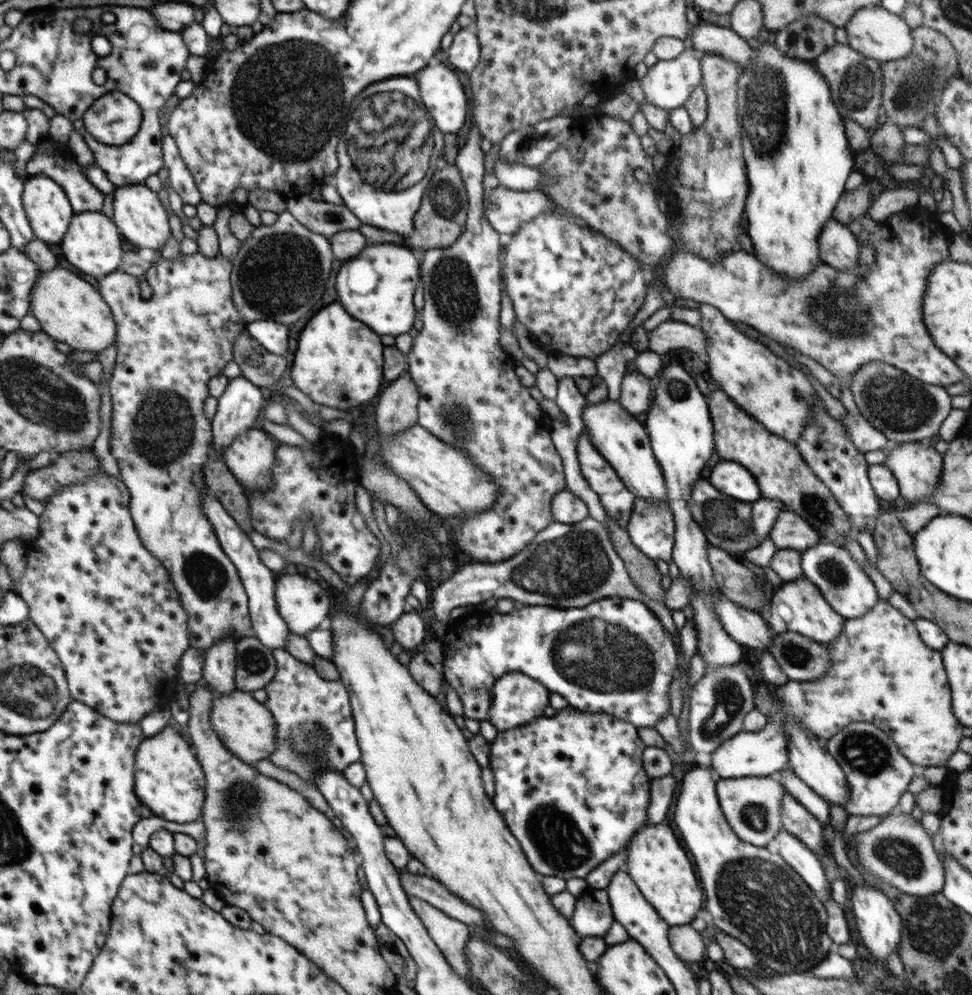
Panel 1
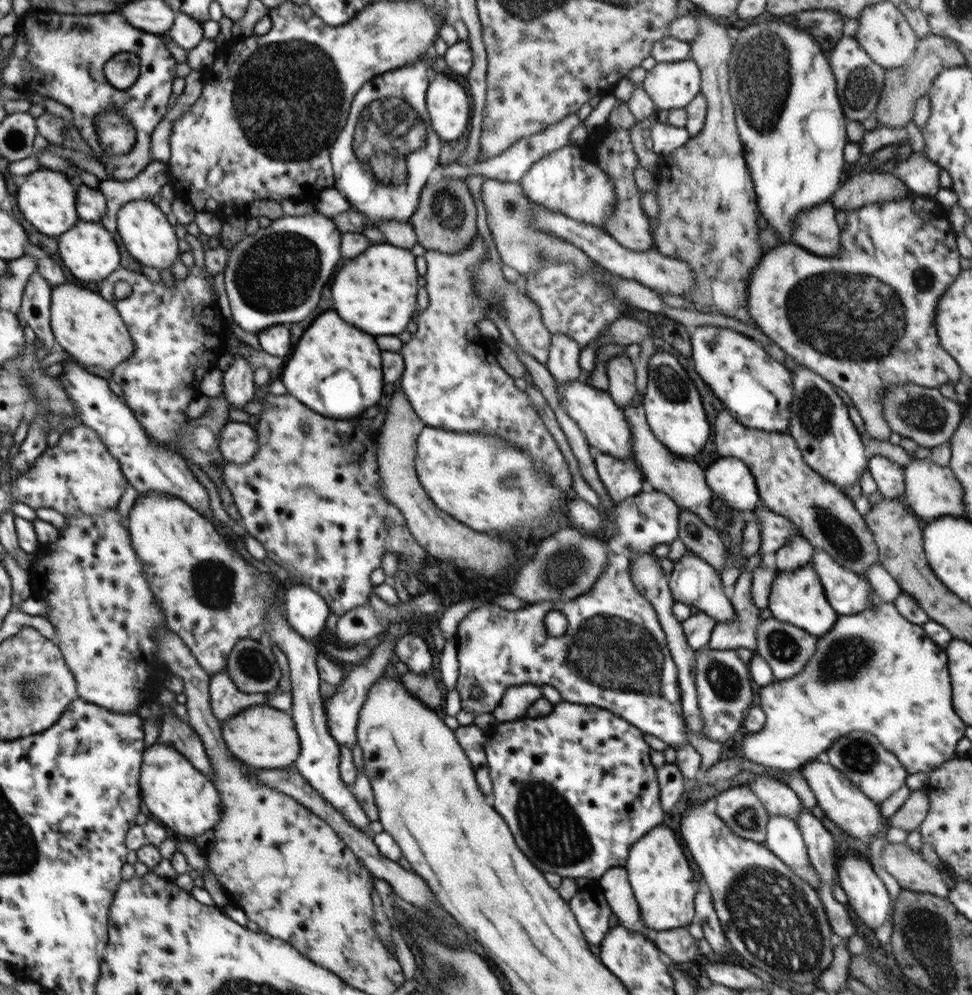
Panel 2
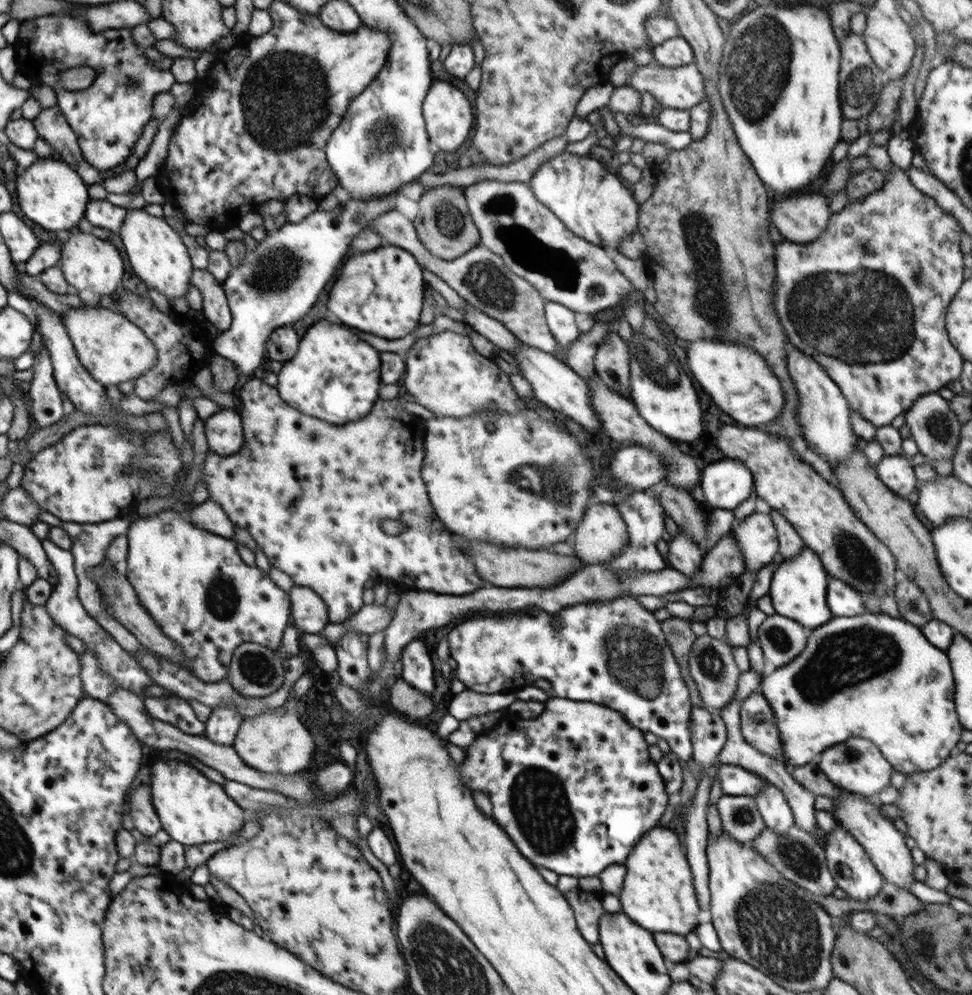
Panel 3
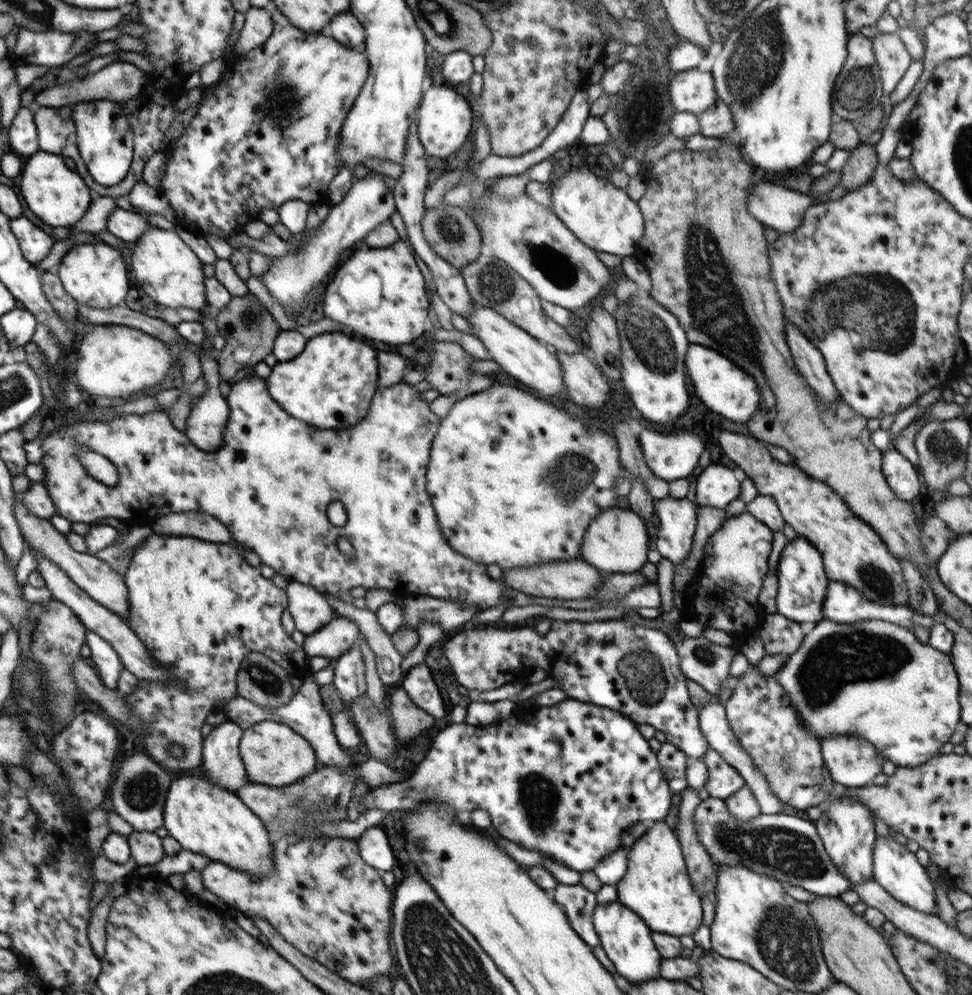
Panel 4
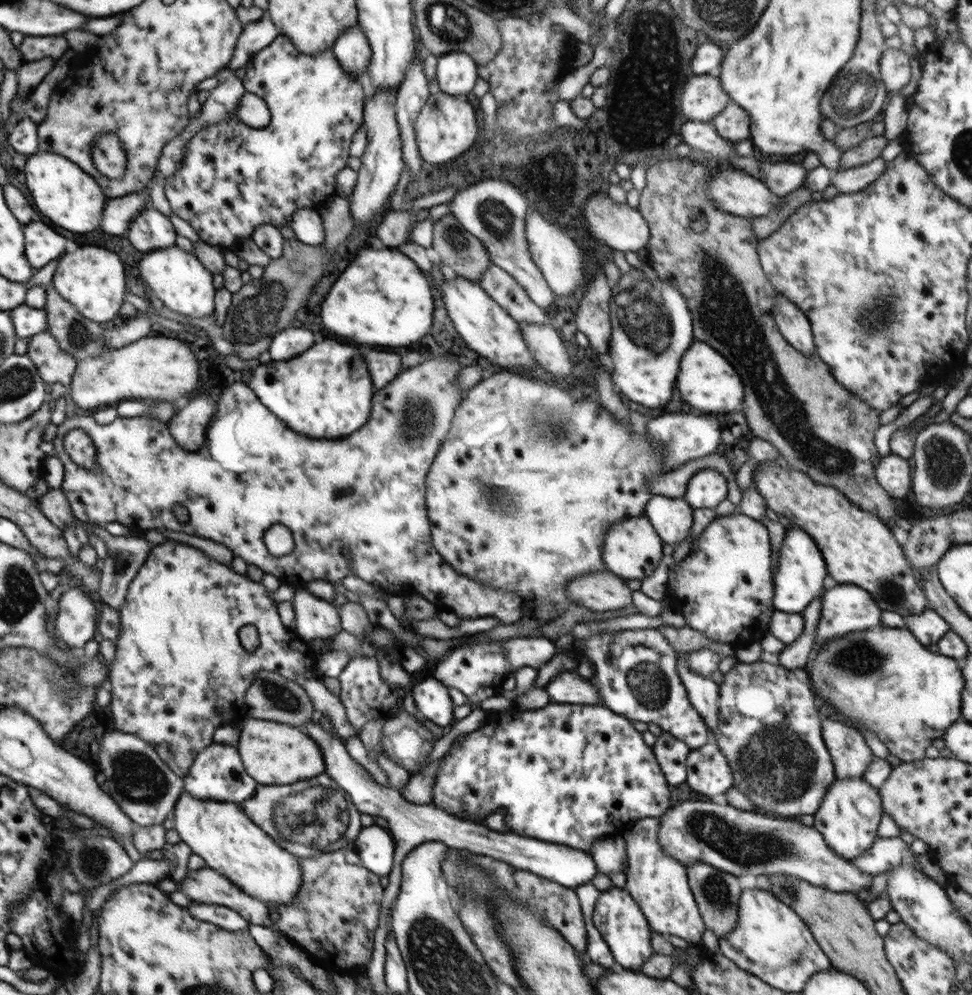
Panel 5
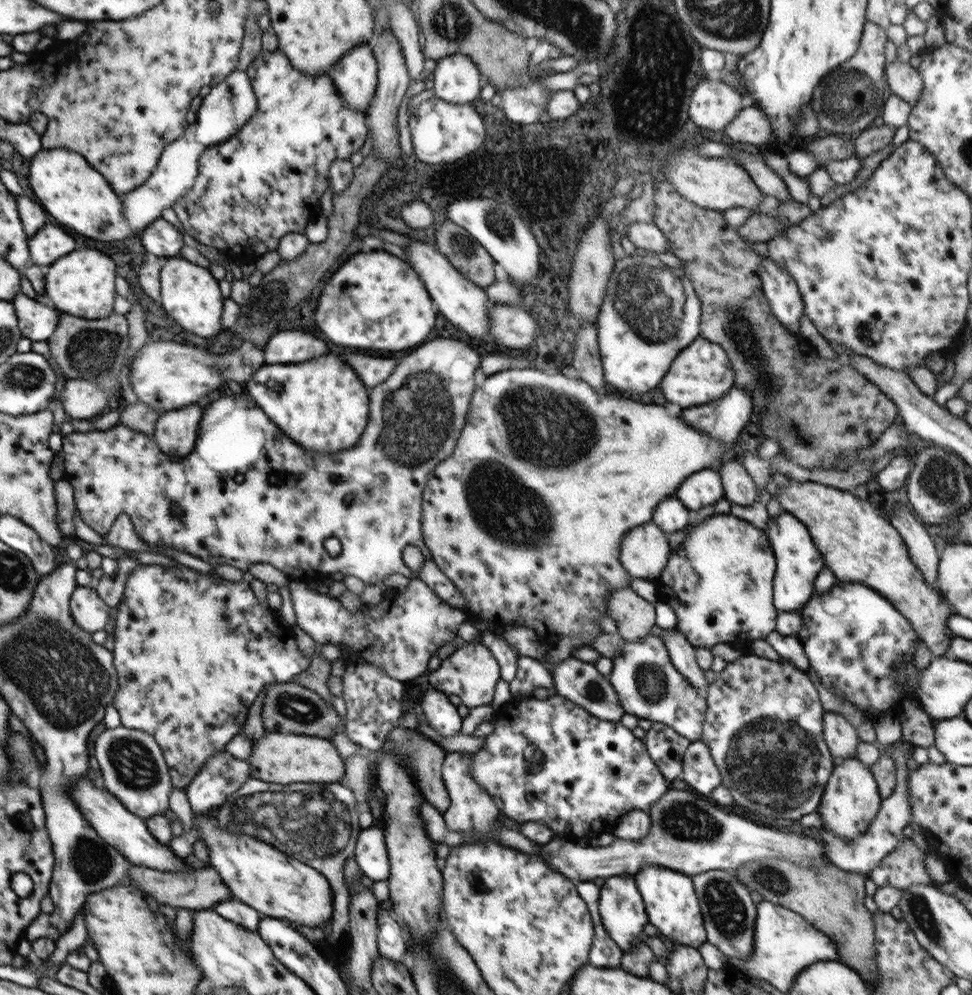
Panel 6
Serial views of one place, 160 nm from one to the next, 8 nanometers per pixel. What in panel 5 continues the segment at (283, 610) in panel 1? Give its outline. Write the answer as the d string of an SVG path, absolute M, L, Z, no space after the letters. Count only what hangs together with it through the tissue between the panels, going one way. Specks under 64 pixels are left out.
M304 586L297 589L292 604L295 610L294 630L307 643L316 638L333 638L343 629L338 607L327 600L318 598Z

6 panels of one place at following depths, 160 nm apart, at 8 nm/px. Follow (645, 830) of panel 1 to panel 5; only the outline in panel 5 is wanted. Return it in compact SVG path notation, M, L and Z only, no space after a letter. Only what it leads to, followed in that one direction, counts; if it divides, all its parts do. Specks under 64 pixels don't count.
M659 817L641 818L621 834L625 840L628 865L625 889L638 903L652 932L674 934L696 945L703 938L705 924L689 887L686 867L661 849L657 837L659 828Z

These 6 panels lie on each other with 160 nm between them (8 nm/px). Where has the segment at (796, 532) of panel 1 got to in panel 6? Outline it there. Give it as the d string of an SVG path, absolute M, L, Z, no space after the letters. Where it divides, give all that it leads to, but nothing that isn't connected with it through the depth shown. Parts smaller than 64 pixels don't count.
M714 514L706 517L702 522L696 524L688 536L680 542L679 546L675 548L669 556L668 562L664 570L660 573L657 579L653 579L653 583L657 588L658 600L664 601L676 614L677 629L685 634L688 642L695 648L704 647L707 649L715 650L722 648L726 643L738 646L744 640L765 640L765 638L775 631L776 616L778 611L775 610L773 605L773 578L776 570L776 557L774 556L770 541L766 537L764 529L754 527L752 523L746 522L737 516L726 514Z

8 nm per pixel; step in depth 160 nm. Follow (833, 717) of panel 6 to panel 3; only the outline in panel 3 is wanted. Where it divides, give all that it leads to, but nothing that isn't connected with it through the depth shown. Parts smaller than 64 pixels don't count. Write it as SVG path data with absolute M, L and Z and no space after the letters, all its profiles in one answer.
M848 738L845 742L826 748L821 754L819 768L822 773L830 779L830 782L846 792L875 800L881 791L891 785L890 777L894 768L886 761L874 742L866 738Z

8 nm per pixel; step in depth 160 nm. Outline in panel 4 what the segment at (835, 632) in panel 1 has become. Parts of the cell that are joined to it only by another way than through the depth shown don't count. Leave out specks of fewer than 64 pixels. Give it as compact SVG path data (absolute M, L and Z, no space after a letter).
M796 537L783 548L776 573L779 582L776 599L778 613L800 624L821 621L824 597L830 581L825 573L822 553L807 538Z

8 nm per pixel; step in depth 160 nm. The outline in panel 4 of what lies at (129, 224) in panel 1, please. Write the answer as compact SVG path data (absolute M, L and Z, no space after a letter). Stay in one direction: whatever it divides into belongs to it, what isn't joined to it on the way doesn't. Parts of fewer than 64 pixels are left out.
M152 226L136 242L132 254L136 284L161 307L190 308L202 312L207 305L202 264L176 232Z

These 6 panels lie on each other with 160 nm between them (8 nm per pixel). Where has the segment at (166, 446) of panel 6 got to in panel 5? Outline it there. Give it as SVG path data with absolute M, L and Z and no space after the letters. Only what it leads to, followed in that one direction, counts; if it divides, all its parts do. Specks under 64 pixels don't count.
M207 394L187 401L167 423L177 445L199 451L206 442L206 429L216 409L216 398Z

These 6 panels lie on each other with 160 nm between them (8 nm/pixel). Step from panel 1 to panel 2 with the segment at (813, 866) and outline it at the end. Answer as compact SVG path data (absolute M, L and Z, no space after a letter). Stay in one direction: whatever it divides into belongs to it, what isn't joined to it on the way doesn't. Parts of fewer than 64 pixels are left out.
M772 815L767 822L766 842L779 860L805 878L811 865L809 854L796 822L784 815Z

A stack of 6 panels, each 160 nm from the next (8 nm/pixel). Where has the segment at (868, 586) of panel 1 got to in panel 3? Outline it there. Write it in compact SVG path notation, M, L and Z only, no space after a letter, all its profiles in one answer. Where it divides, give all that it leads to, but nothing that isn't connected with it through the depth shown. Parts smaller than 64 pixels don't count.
M829 576L827 589L827 605L834 617L852 617L869 612L865 595L843 580Z

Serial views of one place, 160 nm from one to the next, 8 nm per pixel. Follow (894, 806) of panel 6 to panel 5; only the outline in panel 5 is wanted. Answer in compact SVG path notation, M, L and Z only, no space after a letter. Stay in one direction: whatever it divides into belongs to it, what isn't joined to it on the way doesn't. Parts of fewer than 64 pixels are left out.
M879 835L864 854L851 862L860 871L870 875L886 873L898 865L919 868L916 854L910 849L909 844L900 837L885 838Z

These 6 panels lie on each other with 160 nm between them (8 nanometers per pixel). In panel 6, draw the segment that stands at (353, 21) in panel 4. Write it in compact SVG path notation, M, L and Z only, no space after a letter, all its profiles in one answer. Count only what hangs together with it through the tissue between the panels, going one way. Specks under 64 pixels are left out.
M362 43L342 56L328 70L343 103L352 110L366 114L373 101L377 86L377 62L372 54L372 44Z

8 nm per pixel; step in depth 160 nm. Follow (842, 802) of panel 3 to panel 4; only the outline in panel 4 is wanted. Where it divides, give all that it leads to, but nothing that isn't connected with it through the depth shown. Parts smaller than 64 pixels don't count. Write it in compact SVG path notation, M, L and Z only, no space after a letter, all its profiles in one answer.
M877 837L873 851L873 878L890 893L890 896L902 904L924 914L935 914L935 907L938 906L935 886L929 877L929 872L918 862L916 855L899 840Z

